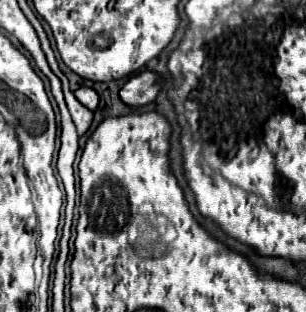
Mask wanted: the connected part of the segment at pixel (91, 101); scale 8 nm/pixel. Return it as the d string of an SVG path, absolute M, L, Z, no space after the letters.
M81 86L81 88L75 90L75 96L77 96L77 100L79 100L83 106L87 106L89 110L95 112L95 108L97 108L97 104L99 104L99 96L97 96L97 92L95 92L93 88Z

